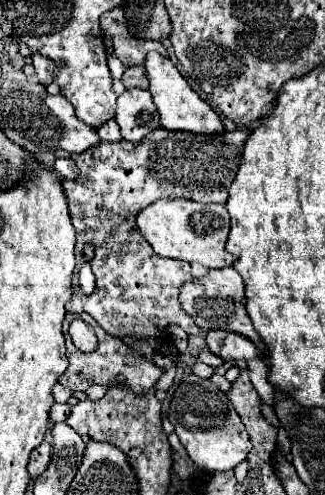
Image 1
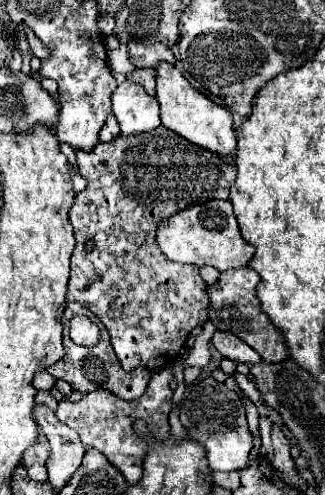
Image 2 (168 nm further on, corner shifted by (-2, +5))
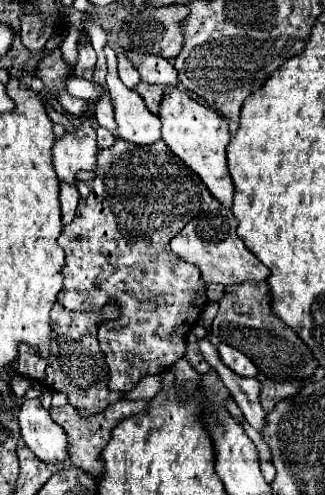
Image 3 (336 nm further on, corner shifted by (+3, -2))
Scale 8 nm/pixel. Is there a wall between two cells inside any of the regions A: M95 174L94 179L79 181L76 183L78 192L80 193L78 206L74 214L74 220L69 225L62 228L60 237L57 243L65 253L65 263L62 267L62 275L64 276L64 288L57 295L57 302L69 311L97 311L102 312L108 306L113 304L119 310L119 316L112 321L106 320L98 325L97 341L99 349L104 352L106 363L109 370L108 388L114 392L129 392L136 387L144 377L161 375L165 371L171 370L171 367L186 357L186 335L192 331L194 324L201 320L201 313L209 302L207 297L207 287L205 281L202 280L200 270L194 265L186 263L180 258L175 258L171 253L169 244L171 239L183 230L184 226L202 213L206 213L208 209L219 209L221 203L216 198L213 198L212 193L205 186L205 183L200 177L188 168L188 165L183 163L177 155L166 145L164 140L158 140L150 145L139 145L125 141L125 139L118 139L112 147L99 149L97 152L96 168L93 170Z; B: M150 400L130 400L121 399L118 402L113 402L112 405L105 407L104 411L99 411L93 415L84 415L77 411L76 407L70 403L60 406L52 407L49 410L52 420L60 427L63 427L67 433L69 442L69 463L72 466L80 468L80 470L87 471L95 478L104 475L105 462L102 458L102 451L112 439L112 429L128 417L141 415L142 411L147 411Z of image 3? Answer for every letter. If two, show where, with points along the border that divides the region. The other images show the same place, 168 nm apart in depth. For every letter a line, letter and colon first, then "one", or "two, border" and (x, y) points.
A: one
B: one

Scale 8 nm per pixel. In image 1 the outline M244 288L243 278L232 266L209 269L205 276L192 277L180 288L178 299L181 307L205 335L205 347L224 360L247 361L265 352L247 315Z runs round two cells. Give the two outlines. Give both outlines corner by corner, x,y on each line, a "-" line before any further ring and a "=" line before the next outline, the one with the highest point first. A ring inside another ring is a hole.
232,266
209,269
205,276
192,277
191,280
186,281
180,288
178,299
185,313
194,320
201,333
209,332
210,329
240,333
251,339
251,342
258,347
259,353
263,354
265,352
263,343
247,315
244,288
243,278
=
210,329
204,335
205,347
221,359
245,359
247,361
260,354
258,347
251,342
251,339
240,333
224,329

